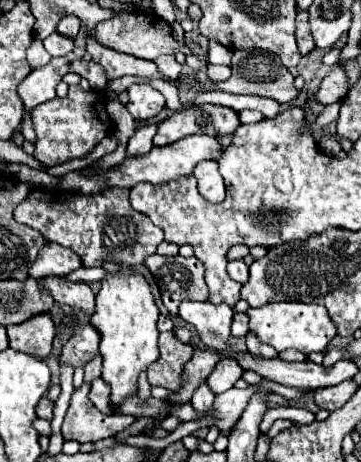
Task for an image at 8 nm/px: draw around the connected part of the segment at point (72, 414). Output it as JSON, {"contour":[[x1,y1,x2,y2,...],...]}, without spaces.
{"contour":[[96,356,92,360,92,364,88,364,84,370,86,370,84,384,82,384,82,388,78,388,72,394,70,408,68,408,64,424,62,424,64,440,76,440,80,444,98,442,98,440,104,440,108,436,116,436,134,422,134,416,124,416,124,414,122,416,108,416,108,414,102,414,90,402,90,398,88,398,90,380,100,378,100,370,102,370,100,356]]}

